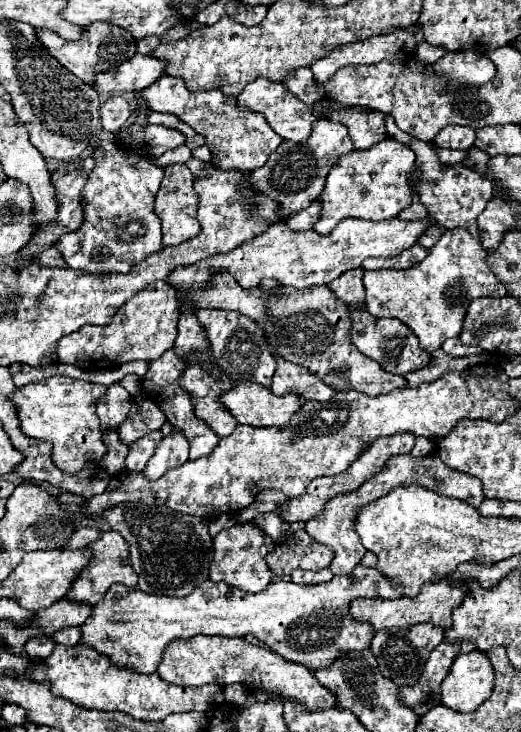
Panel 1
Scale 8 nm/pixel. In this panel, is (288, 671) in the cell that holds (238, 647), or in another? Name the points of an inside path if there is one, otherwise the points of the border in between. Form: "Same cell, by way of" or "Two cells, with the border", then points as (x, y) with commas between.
Same cell, by way of (270, 668)

